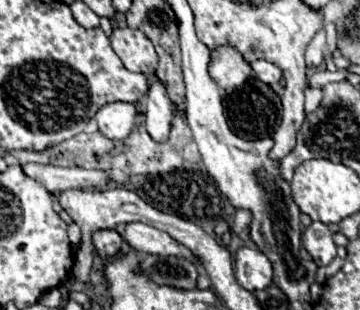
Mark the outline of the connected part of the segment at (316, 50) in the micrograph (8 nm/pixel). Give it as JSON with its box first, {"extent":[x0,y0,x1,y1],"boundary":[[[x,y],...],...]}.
{"extent":[306,30,326,68],"boundary":[[[318,30],[312,42],[308,44],[306,50],[306,66],[316,66],[320,68],[324,64],[324,48],[326,48],[326,32]]]}

